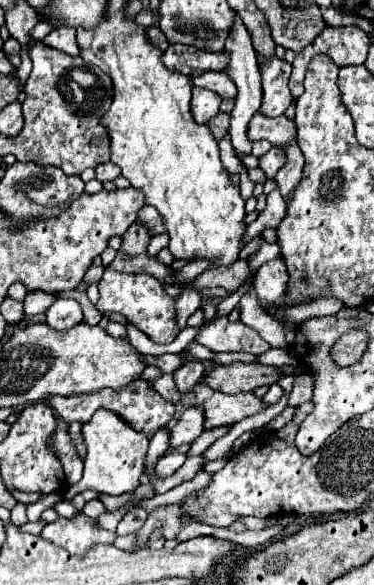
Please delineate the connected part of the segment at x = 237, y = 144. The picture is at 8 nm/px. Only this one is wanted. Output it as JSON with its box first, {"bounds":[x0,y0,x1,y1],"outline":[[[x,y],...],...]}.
{"bounds":[224,26,262,154],"outline":[[[232,26],[230,36],[226,38],[224,52],[230,56],[230,62],[228,62],[228,68],[224,70],[224,74],[228,74],[230,80],[238,88],[238,96],[236,96],[236,102],[234,102],[234,110],[230,114],[230,130],[228,132],[230,132],[234,150],[240,152],[240,154],[250,154],[252,152],[252,142],[246,138],[246,126],[248,126],[252,114],[262,104],[262,78],[260,78],[260,68],[258,68],[256,52],[252,48],[252,38],[250,38],[246,26]]]}

